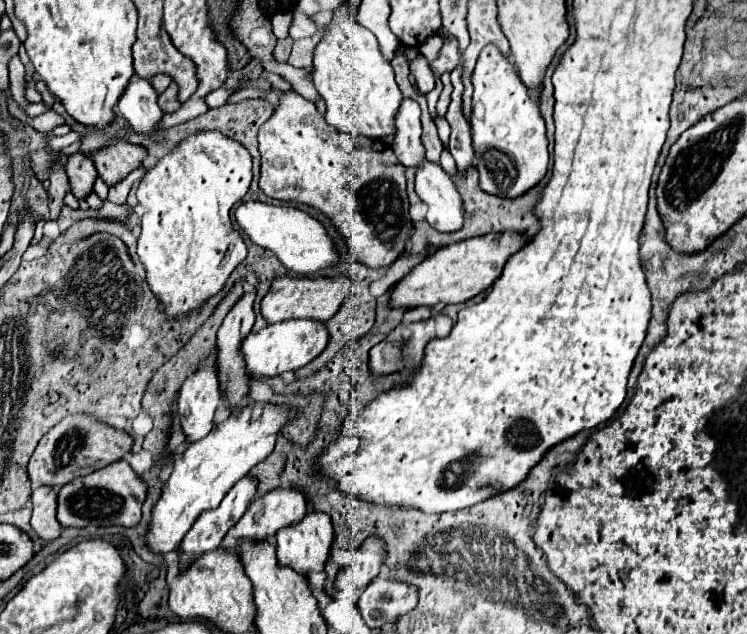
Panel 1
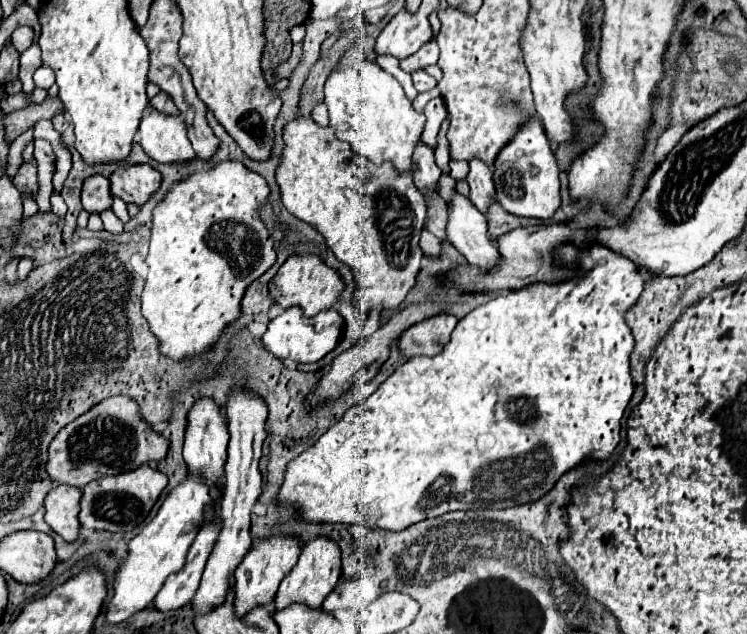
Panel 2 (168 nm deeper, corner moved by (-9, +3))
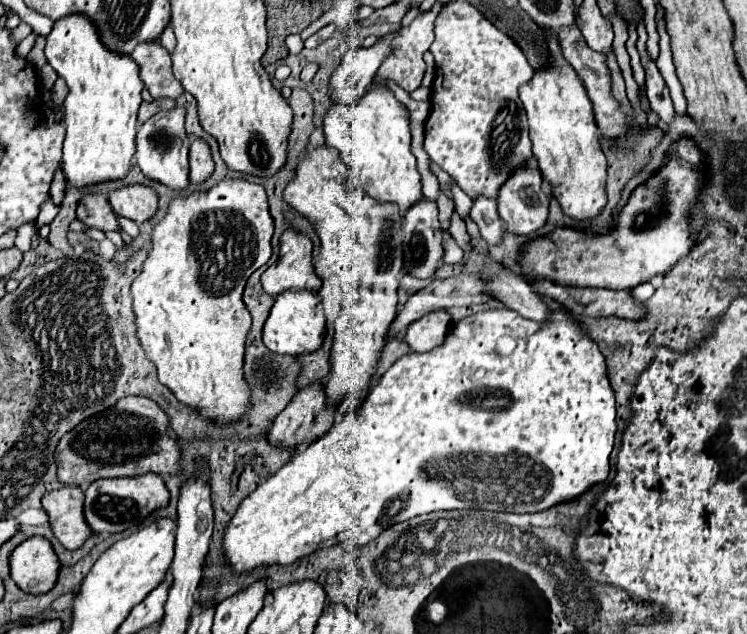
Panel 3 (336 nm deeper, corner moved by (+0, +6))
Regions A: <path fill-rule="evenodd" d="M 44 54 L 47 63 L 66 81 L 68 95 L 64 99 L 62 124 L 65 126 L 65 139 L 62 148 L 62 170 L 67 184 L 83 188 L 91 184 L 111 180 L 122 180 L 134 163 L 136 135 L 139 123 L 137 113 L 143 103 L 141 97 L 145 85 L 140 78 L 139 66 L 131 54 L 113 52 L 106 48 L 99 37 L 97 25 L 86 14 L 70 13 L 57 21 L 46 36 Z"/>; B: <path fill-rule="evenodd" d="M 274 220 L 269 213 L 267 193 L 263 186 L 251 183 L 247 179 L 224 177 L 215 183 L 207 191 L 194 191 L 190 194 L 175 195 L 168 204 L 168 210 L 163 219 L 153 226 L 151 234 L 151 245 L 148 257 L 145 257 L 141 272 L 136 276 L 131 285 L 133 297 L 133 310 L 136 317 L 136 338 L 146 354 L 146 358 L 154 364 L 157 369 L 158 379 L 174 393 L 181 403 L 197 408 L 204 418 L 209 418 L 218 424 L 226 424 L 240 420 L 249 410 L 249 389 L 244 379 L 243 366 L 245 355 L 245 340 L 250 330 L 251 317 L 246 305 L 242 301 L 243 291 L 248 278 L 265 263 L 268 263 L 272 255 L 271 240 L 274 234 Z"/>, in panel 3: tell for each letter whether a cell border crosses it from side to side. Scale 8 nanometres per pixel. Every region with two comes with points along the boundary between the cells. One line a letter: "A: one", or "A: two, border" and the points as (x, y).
A: one
B: one

